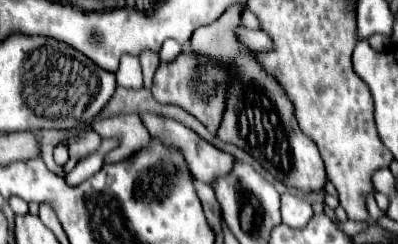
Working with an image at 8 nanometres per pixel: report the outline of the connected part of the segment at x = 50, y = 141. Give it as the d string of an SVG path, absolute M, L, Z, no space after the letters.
M40 130L37 137L41 140L41 157L49 170L65 178L65 172L62 166L55 163L53 159L54 148L61 143L67 136L63 130Z

